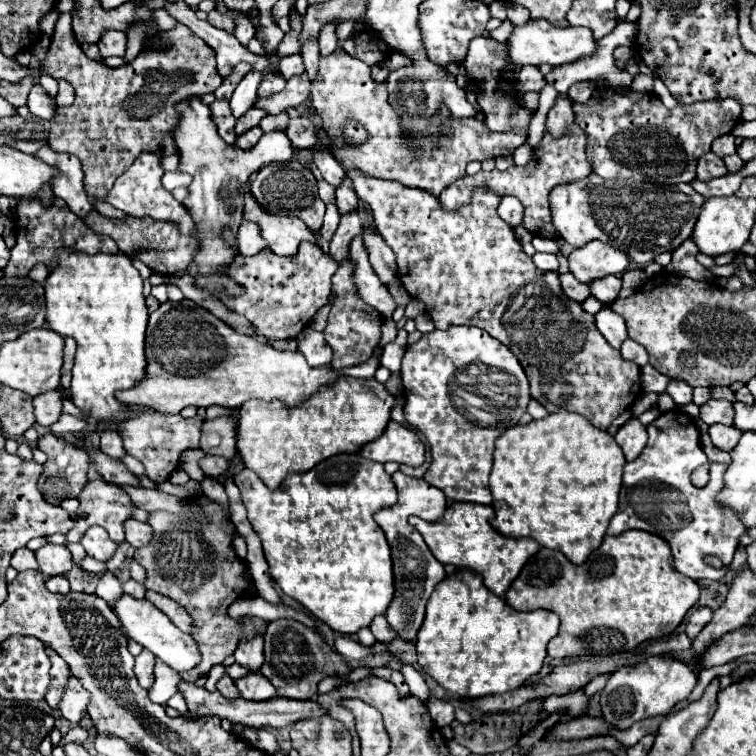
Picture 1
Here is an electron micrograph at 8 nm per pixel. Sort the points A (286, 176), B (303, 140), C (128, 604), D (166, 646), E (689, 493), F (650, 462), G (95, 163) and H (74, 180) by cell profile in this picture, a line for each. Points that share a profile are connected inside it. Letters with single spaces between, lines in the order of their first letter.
A
B
C D
E F
G
H

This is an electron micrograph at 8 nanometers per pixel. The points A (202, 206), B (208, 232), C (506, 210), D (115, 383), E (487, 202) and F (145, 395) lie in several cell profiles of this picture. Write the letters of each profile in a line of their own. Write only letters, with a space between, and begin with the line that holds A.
A B
C
D
E
F

